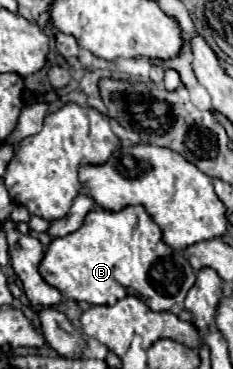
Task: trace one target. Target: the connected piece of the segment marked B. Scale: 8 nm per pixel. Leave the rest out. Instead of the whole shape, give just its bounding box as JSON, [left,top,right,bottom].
[40,207,194,311]

